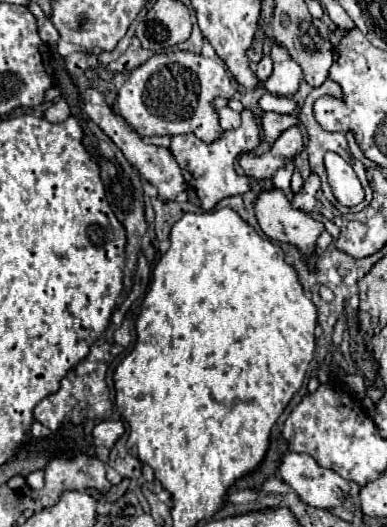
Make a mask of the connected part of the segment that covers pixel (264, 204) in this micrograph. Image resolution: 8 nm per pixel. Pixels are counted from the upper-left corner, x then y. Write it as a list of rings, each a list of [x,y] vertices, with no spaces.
[[[278,189],[264,191],[264,193],[256,199],[254,209],[256,209],[256,217],[258,217],[258,223],[260,223],[262,231],[264,231],[270,239],[274,239],[274,241],[294,245],[294,247],[302,253],[302,257],[304,257],[306,265],[310,267],[310,271],[316,271],[316,257],[314,257],[314,253],[316,253],[316,241],[318,241],[318,237],[322,235],[324,225],[322,225],[320,221],[312,219],[306,211],[294,209],[294,207],[290,205],[290,201],[286,199],[286,195],[284,195],[282,191],[278,191]]]

